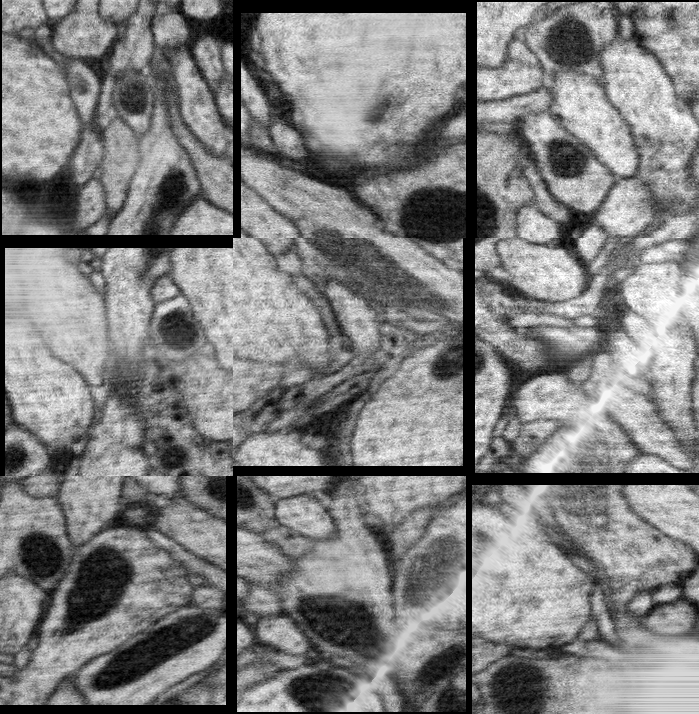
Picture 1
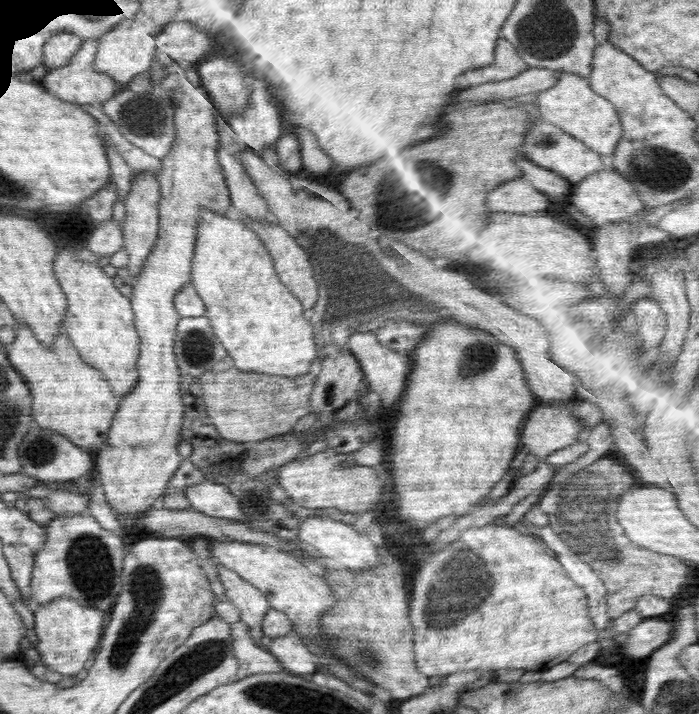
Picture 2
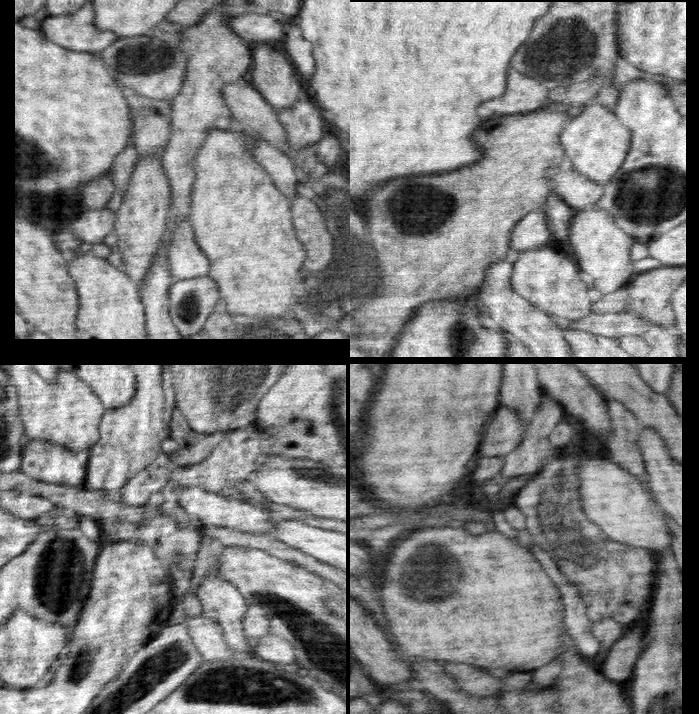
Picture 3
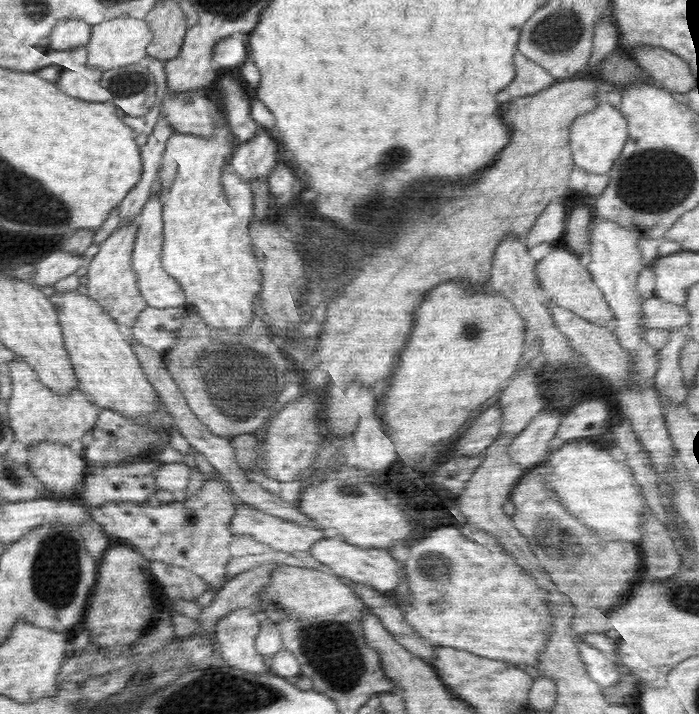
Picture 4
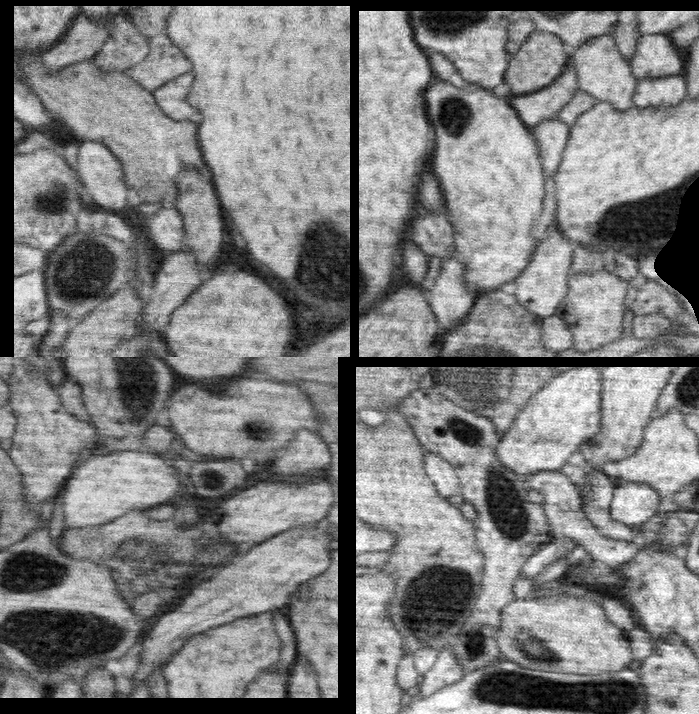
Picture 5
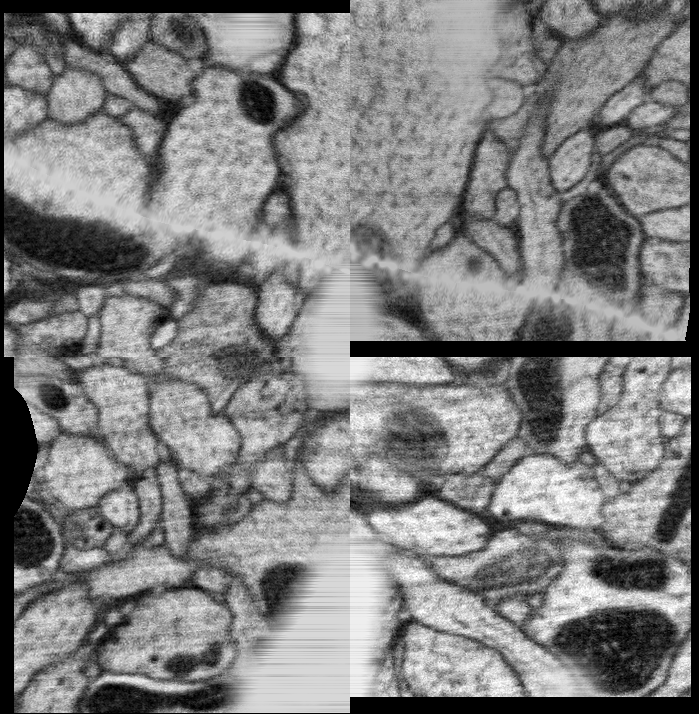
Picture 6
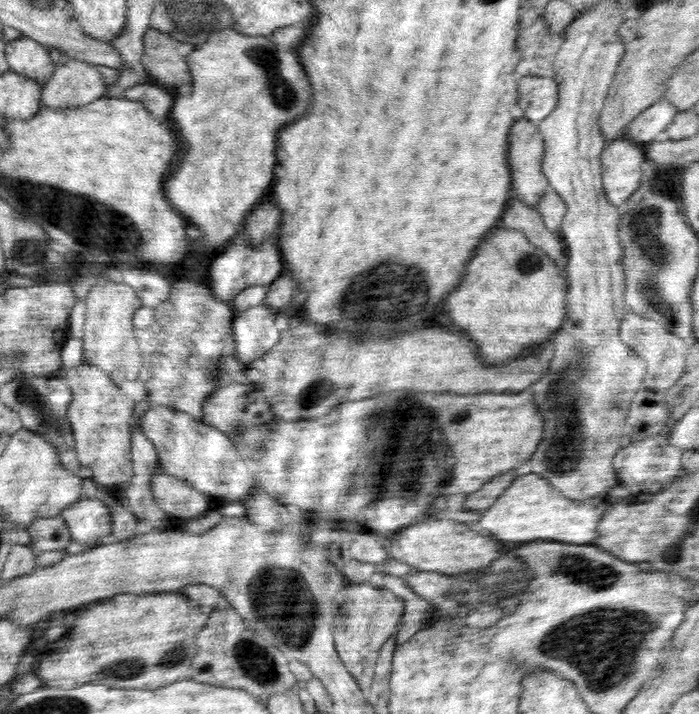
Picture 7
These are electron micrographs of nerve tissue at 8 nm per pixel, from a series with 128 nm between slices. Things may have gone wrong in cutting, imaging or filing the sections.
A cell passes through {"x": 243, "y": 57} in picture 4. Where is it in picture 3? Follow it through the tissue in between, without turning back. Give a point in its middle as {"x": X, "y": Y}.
{"x": 255, "y": 29}

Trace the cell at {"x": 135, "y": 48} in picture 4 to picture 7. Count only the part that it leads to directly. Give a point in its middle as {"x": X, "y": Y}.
{"x": 76, "y": 83}

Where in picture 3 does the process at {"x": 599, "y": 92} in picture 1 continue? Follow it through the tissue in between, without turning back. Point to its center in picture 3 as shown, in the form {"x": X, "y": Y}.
{"x": 599, "y": 146}

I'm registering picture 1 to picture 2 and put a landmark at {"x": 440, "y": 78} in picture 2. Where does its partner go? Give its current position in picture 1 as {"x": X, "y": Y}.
{"x": 458, "y": 99}

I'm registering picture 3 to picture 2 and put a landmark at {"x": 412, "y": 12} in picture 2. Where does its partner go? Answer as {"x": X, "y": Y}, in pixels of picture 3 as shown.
{"x": 414, "y": 36}

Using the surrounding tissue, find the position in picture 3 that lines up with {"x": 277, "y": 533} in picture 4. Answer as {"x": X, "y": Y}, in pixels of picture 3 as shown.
{"x": 259, "y": 524}

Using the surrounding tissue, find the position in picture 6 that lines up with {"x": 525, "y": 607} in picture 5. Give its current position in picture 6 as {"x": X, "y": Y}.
{"x": 214, "y": 608}

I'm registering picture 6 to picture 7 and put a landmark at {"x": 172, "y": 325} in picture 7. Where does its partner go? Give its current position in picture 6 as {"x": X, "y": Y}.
{"x": 190, "y": 333}

